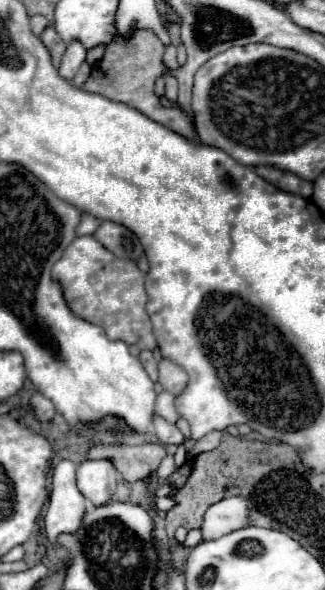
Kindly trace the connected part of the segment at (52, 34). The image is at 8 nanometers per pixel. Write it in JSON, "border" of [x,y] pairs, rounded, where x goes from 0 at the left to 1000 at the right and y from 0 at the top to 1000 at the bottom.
{"border":[[[151,42],[151,46],[126,56],[126,69],[132,69],[132,76],[151,83],[157,100],[163,100],[163,110],[182,114],[188,97],[194,97],[194,86],[200,86],[200,73],[194,73],[194,66],[175,59],[169,46]]]}

